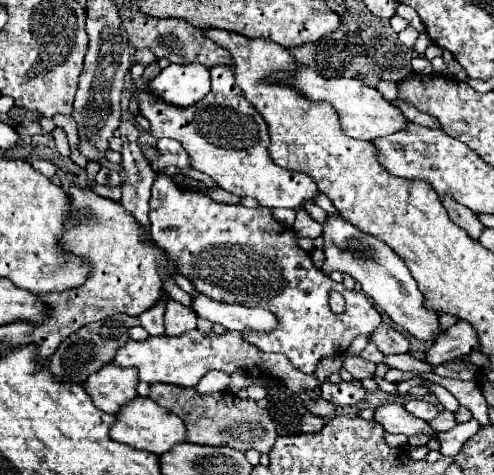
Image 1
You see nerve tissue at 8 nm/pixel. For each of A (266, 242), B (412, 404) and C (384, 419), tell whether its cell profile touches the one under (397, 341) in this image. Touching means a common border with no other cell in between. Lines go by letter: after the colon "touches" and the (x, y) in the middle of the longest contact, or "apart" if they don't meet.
A: touches (376, 328)
B: apart
C: apart

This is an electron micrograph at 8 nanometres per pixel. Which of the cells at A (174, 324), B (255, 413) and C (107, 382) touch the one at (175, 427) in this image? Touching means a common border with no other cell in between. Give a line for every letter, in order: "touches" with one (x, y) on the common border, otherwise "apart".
A: apart
B: touches (172, 413)
C: touches (125, 405)

